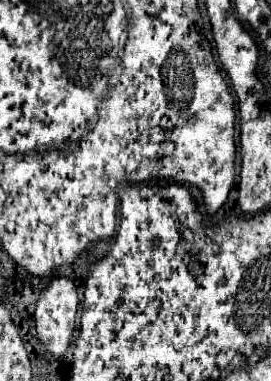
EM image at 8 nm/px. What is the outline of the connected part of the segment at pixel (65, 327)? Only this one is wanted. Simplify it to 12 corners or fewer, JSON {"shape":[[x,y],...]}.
{"shape":[[53,276],[39,294],[37,336],[55,356],[75,332],[77,290]]}

